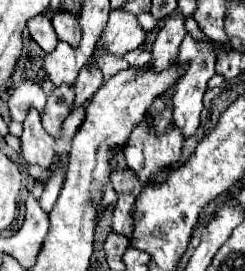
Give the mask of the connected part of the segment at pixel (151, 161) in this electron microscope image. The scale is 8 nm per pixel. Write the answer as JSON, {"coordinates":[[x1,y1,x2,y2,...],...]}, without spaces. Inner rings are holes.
{"coordinates":[[167,95,157,97,157,99,151,103,151,107,147,109,147,115,143,117,143,121,133,127,131,137,129,137,127,145,123,147,123,155,125,155,127,165,129,165,129,167,137,173,137,177,143,179,145,183,149,183,151,177,153,177,155,173,159,173,163,167,169,167,171,163,179,161,181,149,183,149,183,145,185,145,185,135,183,135,183,131,181,131,179,127,175,127,173,123,171,123,163,133,159,133,159,131,153,127,153,117,157,117,161,111,165,111,165,107,167,107]]}

